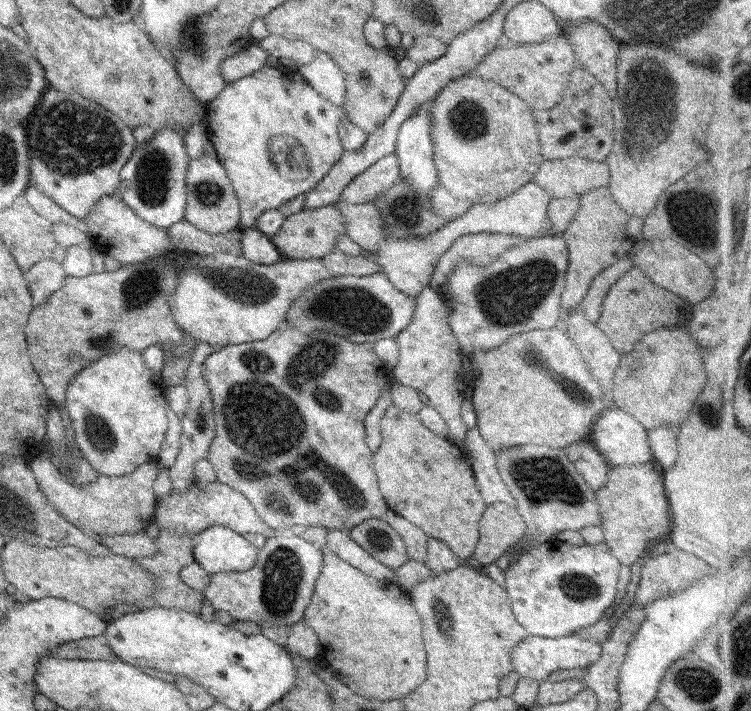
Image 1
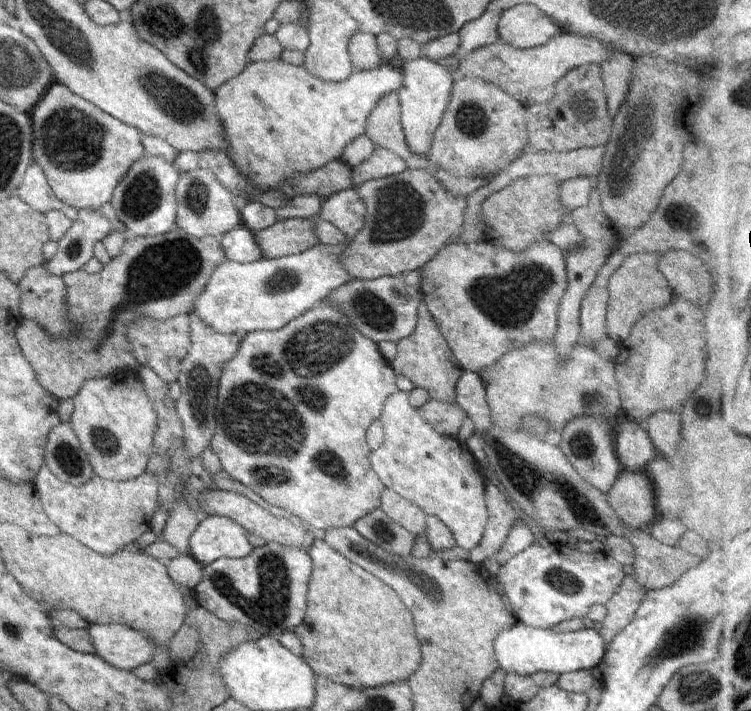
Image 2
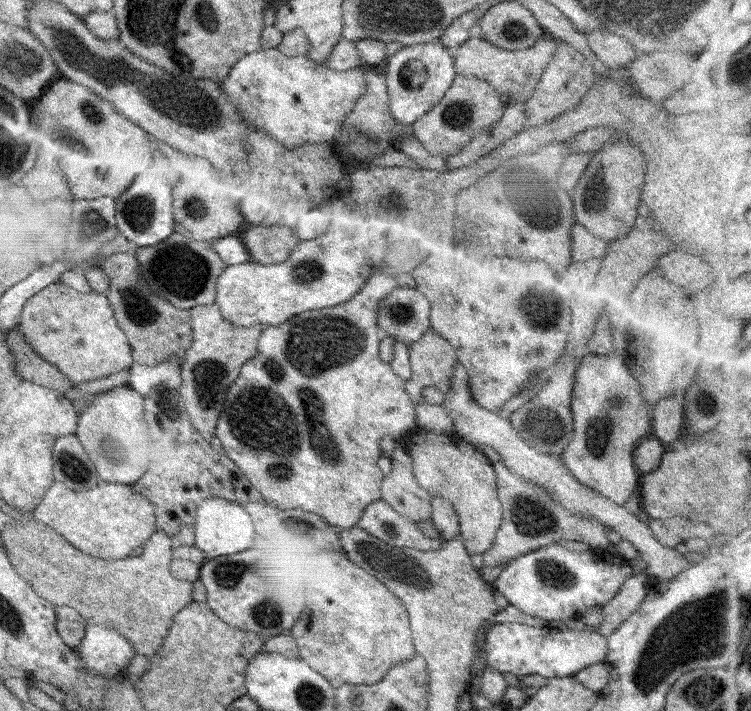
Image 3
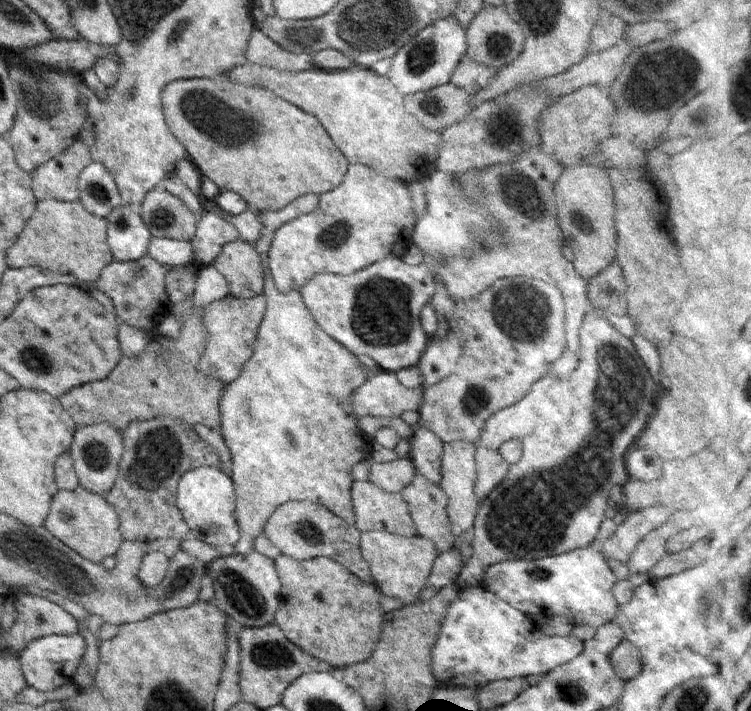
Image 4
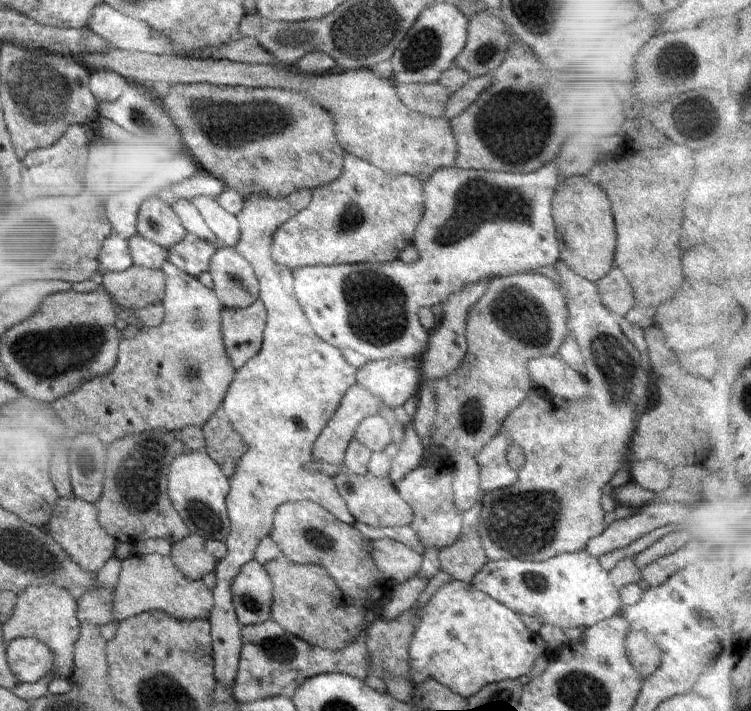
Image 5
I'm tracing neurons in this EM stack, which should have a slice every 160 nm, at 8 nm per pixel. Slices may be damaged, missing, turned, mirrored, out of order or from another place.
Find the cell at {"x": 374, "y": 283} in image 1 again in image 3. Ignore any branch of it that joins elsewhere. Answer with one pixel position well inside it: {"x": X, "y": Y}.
{"x": 405, "y": 314}

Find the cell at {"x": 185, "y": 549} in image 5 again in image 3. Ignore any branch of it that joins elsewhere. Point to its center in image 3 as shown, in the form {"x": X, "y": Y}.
{"x": 138, "y": 596}

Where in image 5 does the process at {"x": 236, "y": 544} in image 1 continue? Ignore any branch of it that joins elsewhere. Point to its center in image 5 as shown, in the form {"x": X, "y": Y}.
{"x": 198, "y": 487}

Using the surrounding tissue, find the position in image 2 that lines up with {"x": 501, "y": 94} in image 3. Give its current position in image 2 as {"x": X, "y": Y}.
{"x": 507, "y": 96}

